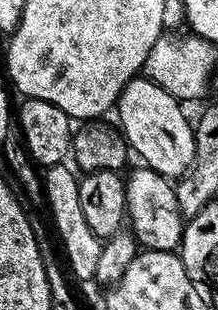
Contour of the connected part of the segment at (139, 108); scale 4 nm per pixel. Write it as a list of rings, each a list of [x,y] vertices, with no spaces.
[[[135,77],[127,83],[121,95],[118,96],[116,104],[116,112],[118,111],[118,119],[121,134],[124,136],[129,150],[134,151],[138,155],[146,158],[145,166],[149,170],[157,171],[167,177],[174,177],[177,171],[180,173],[189,172],[194,166],[194,143],[195,128],[189,123],[186,124],[186,115],[182,112],[183,104],[172,94],[167,92],[160,84],[154,83],[147,77]]]

